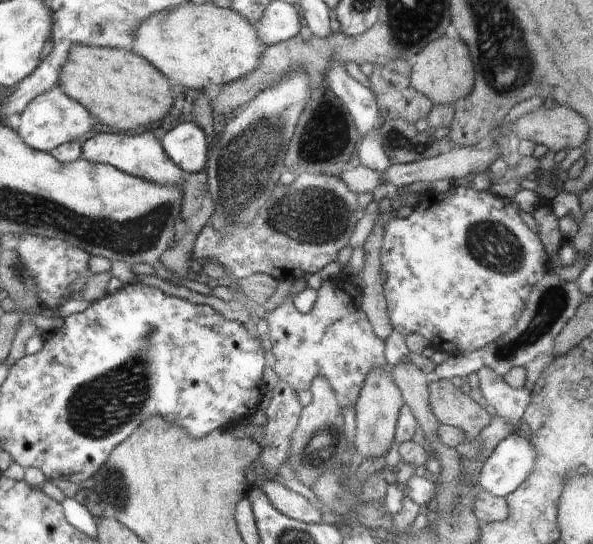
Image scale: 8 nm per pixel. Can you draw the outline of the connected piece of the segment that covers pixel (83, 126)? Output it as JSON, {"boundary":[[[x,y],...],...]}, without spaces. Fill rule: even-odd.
{"boundary":[[[55,86],[39,96],[35,96],[19,116],[16,132],[31,146],[41,152],[48,152],[60,147],[63,143],[78,140],[93,129],[96,120],[80,101],[73,100],[61,86]]]}

